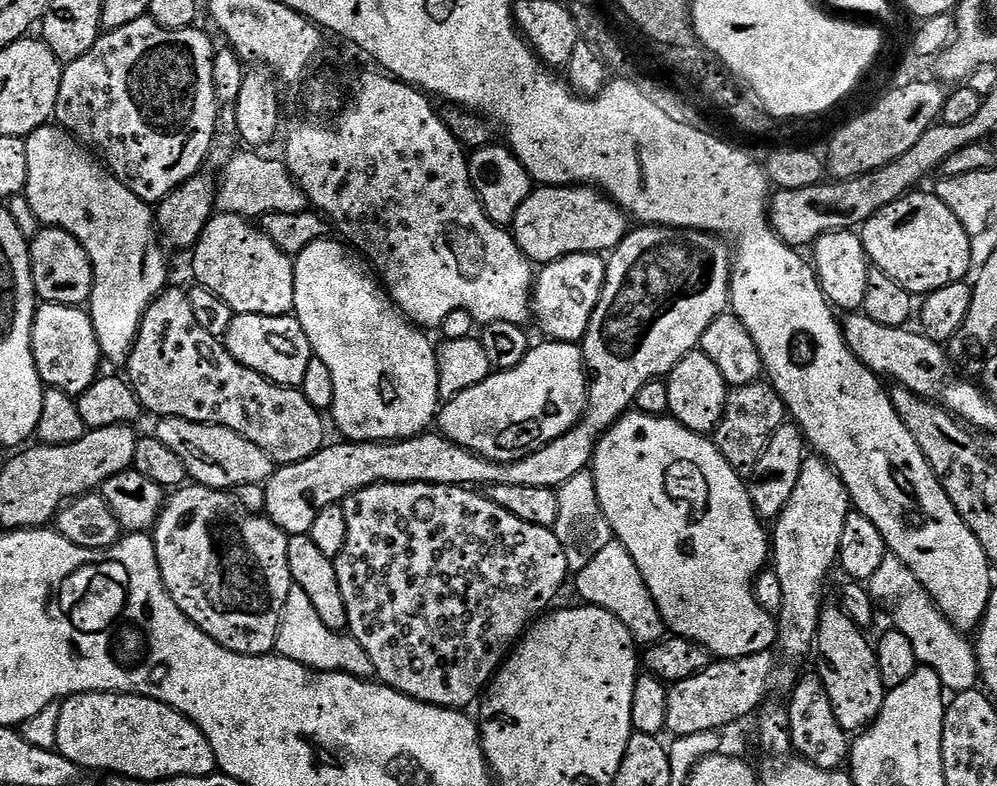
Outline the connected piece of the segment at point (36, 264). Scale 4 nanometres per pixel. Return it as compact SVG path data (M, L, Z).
M41 227L28 245L32 281L36 287L37 297L45 304L61 304L62 306L87 305L92 297L92 263L78 238L74 234L66 234L61 228Z

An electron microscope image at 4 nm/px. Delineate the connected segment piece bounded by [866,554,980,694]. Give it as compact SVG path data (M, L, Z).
M885 554L882 566L874 570L874 574L866 581L866 587L873 601L896 600L896 605L892 608L892 620L896 623L893 625L895 631L910 638L917 665L934 670L934 674L938 674L942 686L949 693L965 692L977 687L980 669L976 663L973 641L967 635L957 632L953 624L940 613L940 609L928 597L924 587L917 582L906 562L902 562L902 558Z

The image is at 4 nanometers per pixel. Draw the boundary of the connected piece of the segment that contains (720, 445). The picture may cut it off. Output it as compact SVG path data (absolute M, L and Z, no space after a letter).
M763 379L756 380L746 386L738 386L729 391L720 425L714 433L714 443L722 458L730 462L730 466L741 477L751 477L754 466L758 466L758 458L762 458L762 450L766 450L766 442L778 430L778 426L786 423L786 409L782 398L776 393L771 383Z

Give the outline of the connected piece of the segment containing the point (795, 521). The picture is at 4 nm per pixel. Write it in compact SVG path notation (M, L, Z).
M812 454L798 474L798 483L790 493L790 502L776 517L770 532L770 560L782 586L782 610L776 617L776 644L779 655L788 660L800 660L813 651L816 631L820 625L820 613L825 607L824 583L828 571L837 567L840 559L842 529L846 518L853 511L842 478L831 464Z

